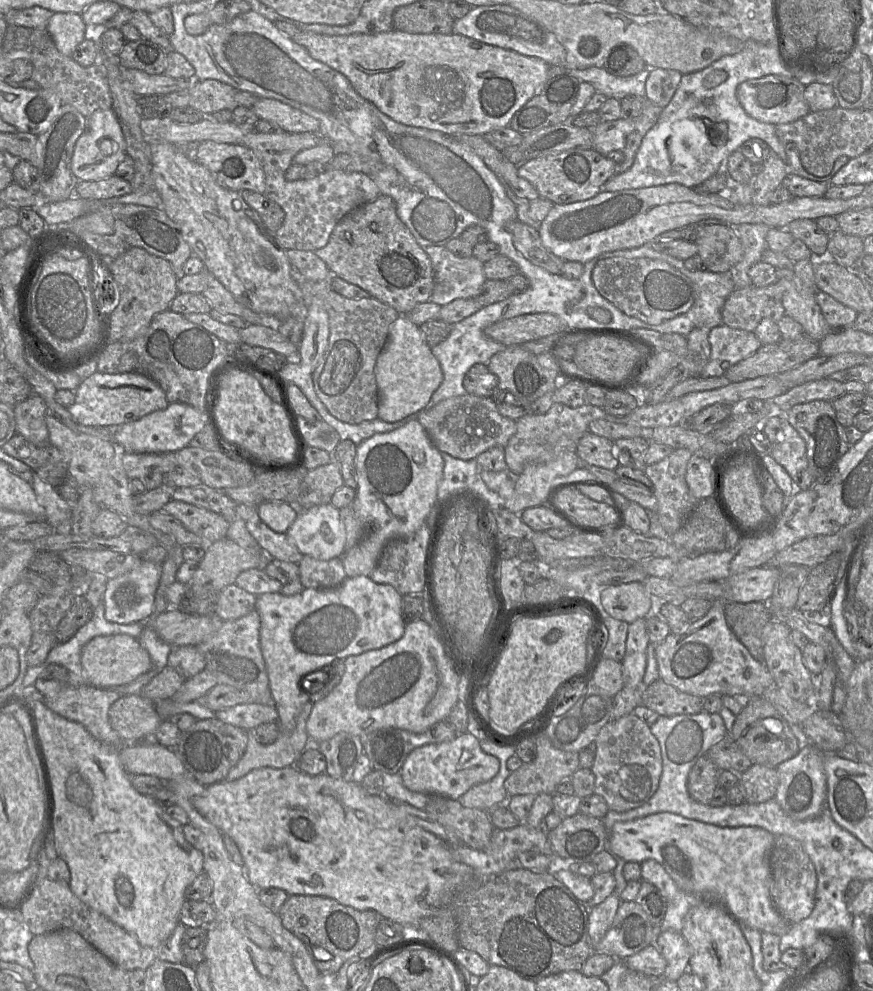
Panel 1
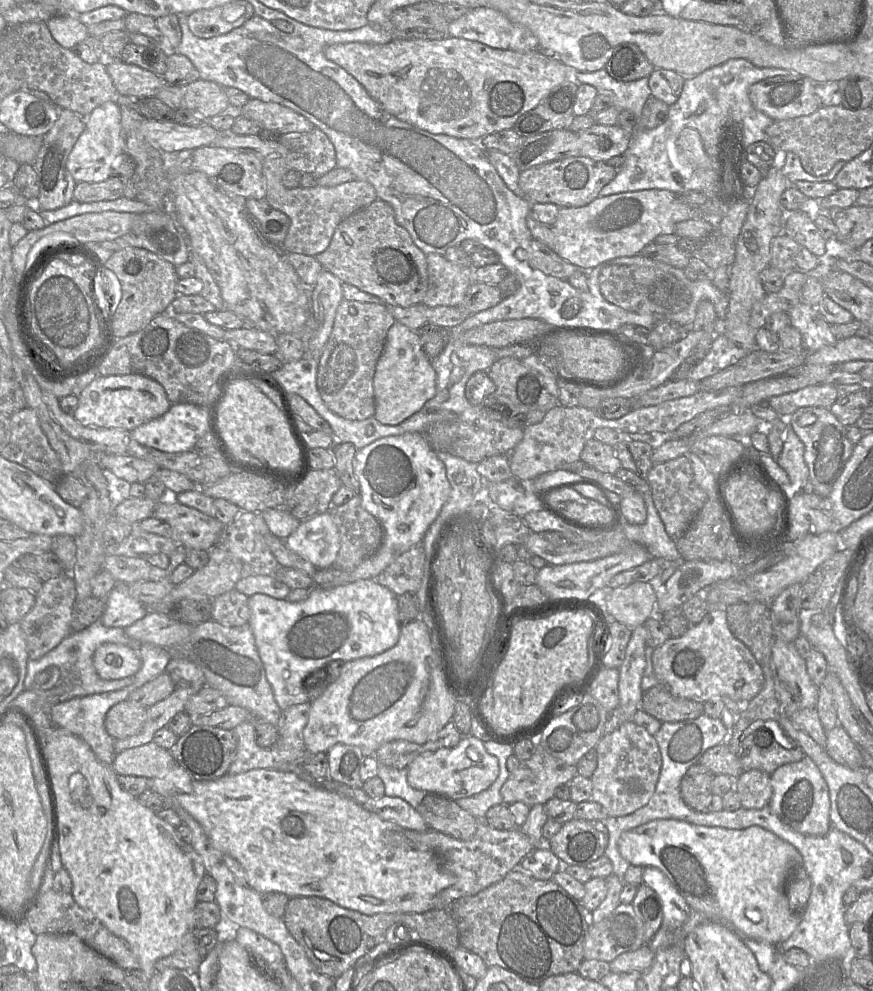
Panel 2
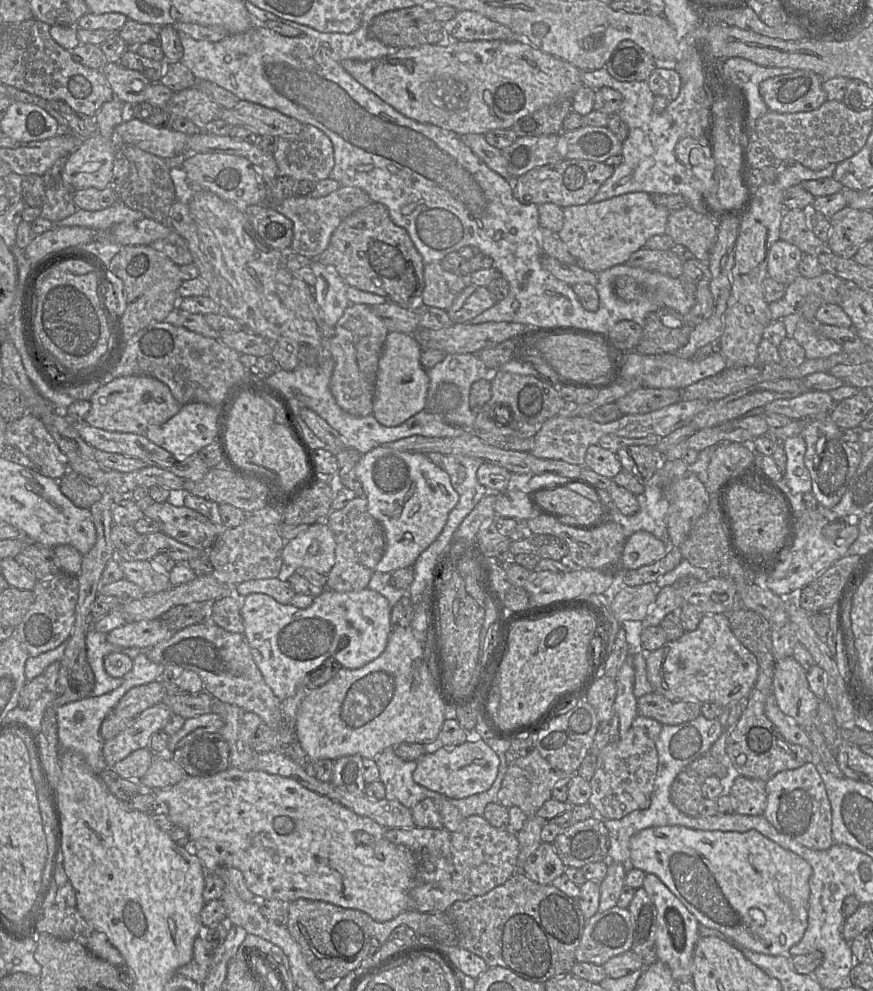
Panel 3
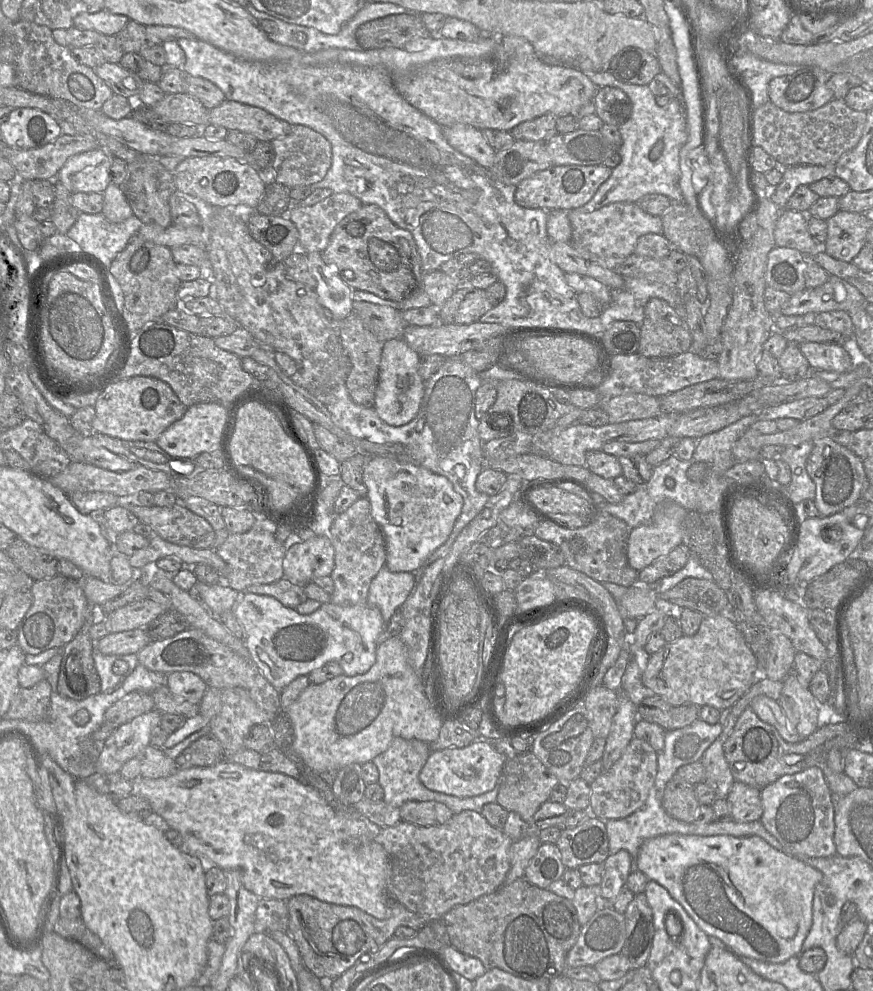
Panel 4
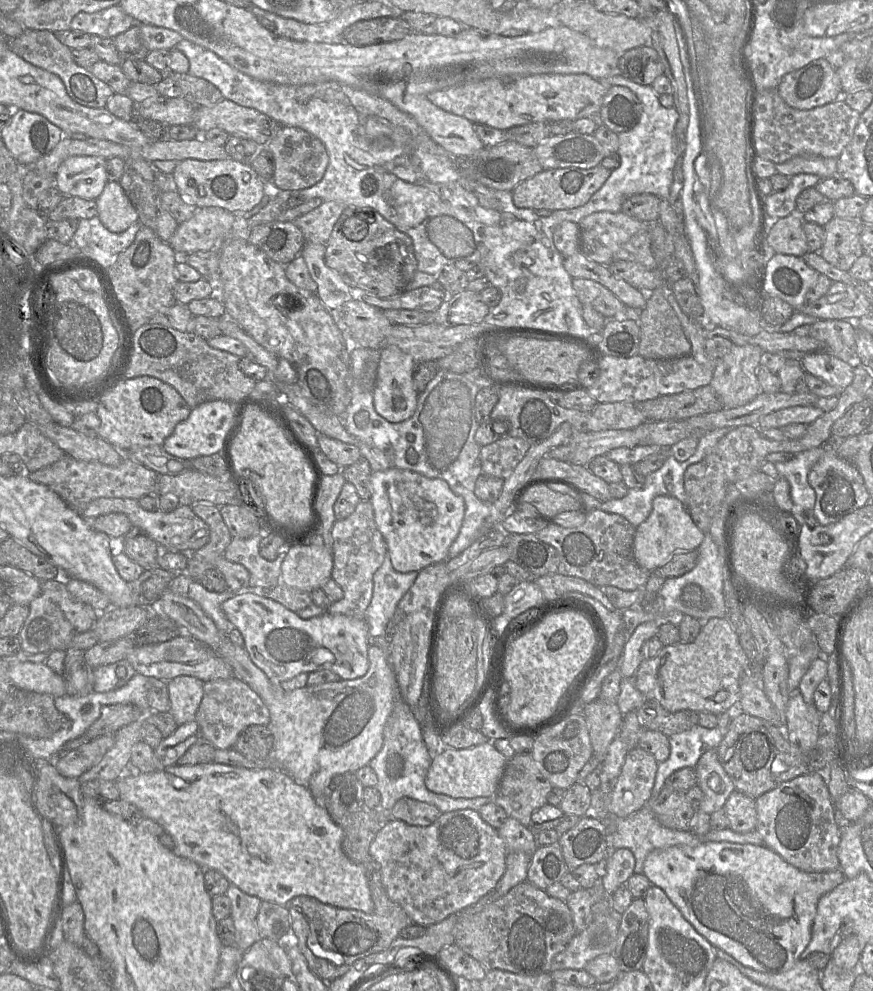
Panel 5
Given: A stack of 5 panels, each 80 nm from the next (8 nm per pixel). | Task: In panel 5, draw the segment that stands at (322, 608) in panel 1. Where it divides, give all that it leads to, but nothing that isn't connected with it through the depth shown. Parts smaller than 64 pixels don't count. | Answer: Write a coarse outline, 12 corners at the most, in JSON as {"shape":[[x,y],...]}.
{"shape":[[241,591],[222,610],[274,685],[369,669],[365,619],[302,619]]}

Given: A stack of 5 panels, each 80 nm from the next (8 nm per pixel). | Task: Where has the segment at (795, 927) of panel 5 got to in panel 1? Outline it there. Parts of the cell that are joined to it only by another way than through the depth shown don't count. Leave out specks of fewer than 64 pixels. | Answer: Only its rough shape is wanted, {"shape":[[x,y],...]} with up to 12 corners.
{"shape":[[662,812],[616,822],[615,858],[661,864],[738,922],[790,930],[771,898],[776,836]]}

